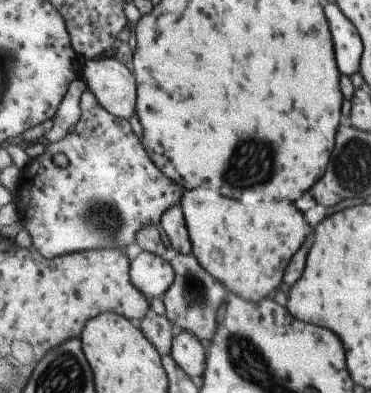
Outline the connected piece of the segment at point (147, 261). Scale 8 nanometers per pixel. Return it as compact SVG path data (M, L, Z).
M141 251L132 261L132 282L146 295L149 301L165 295L174 284L175 268L170 257L166 258L147 251Z

